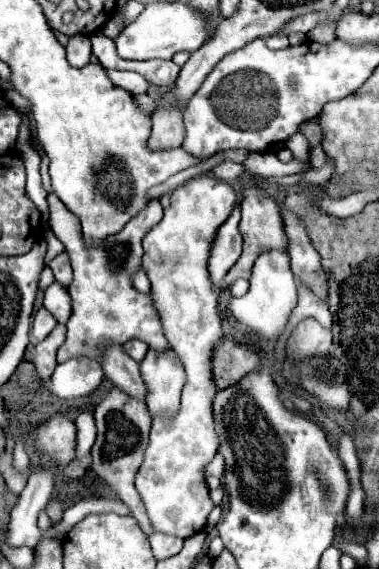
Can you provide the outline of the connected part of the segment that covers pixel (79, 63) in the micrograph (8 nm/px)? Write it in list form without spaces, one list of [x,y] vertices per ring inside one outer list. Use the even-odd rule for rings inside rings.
[[[83,34],[71,36],[69,44],[67,44],[67,60],[69,60],[69,64],[73,68],[83,68],[85,64],[89,64],[89,58],[91,58],[89,36],[83,36]]]

